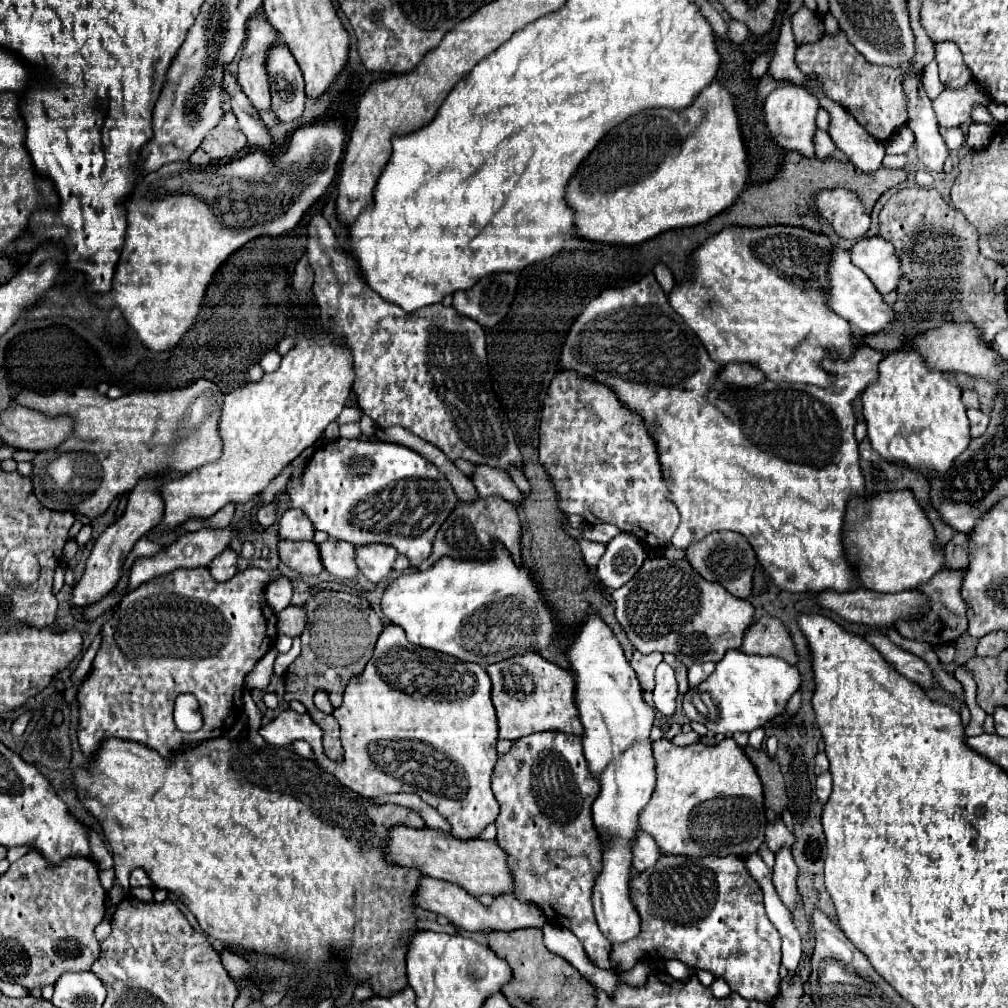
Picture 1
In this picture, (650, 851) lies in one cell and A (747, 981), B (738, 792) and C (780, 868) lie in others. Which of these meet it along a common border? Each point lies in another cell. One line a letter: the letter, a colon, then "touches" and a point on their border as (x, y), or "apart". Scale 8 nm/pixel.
A: touches (652, 866)
B: touches (654, 839)
C: apart

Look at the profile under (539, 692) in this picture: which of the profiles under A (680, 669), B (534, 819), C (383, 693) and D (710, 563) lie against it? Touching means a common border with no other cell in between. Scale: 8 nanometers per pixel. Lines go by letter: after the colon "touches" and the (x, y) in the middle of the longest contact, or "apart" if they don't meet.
A: apart
B: touches (545, 731)
C: touches (491, 701)
D: apart

